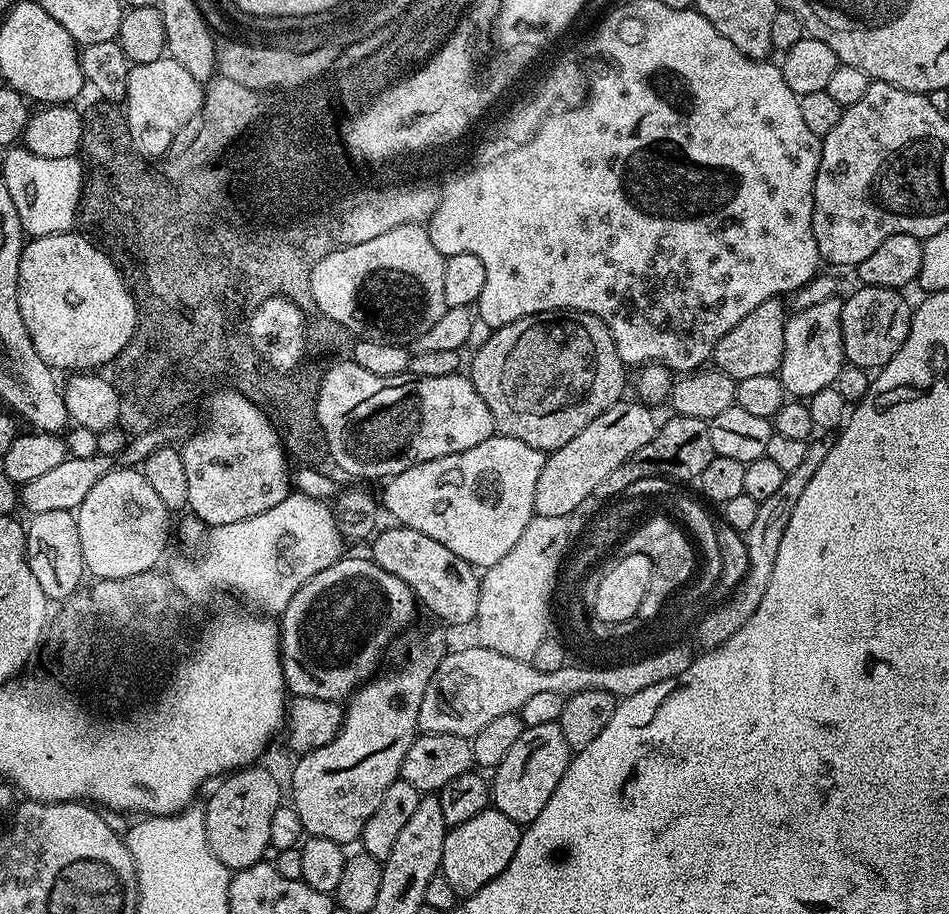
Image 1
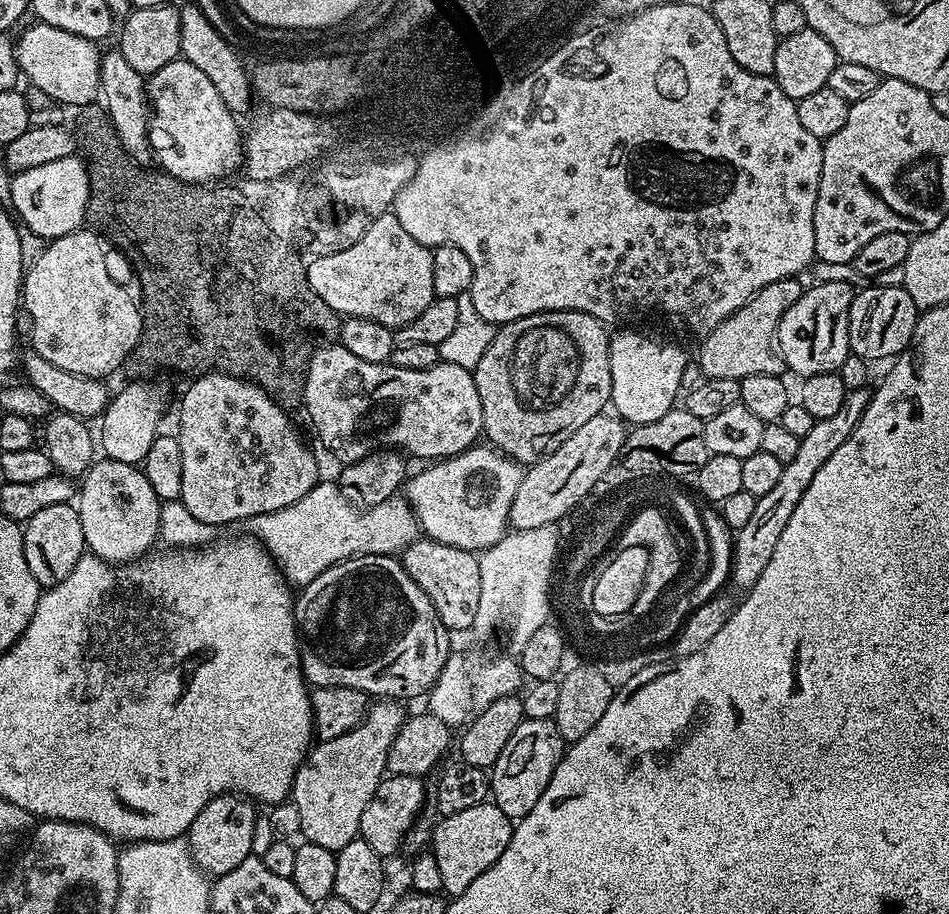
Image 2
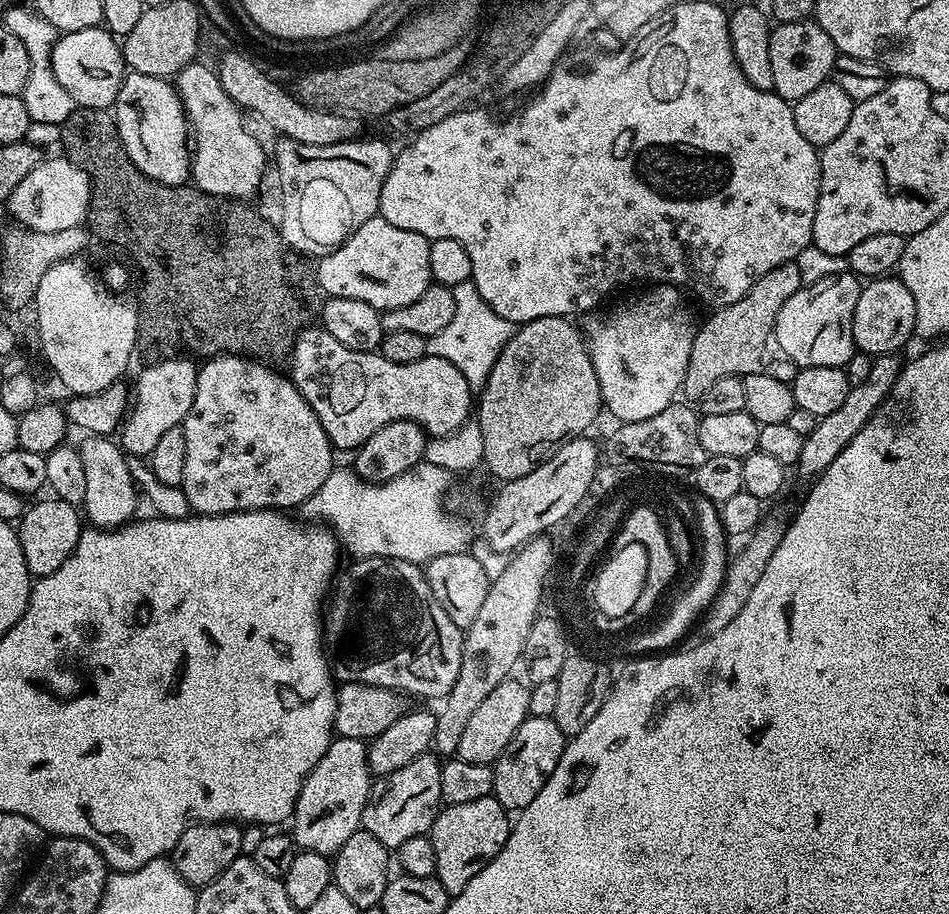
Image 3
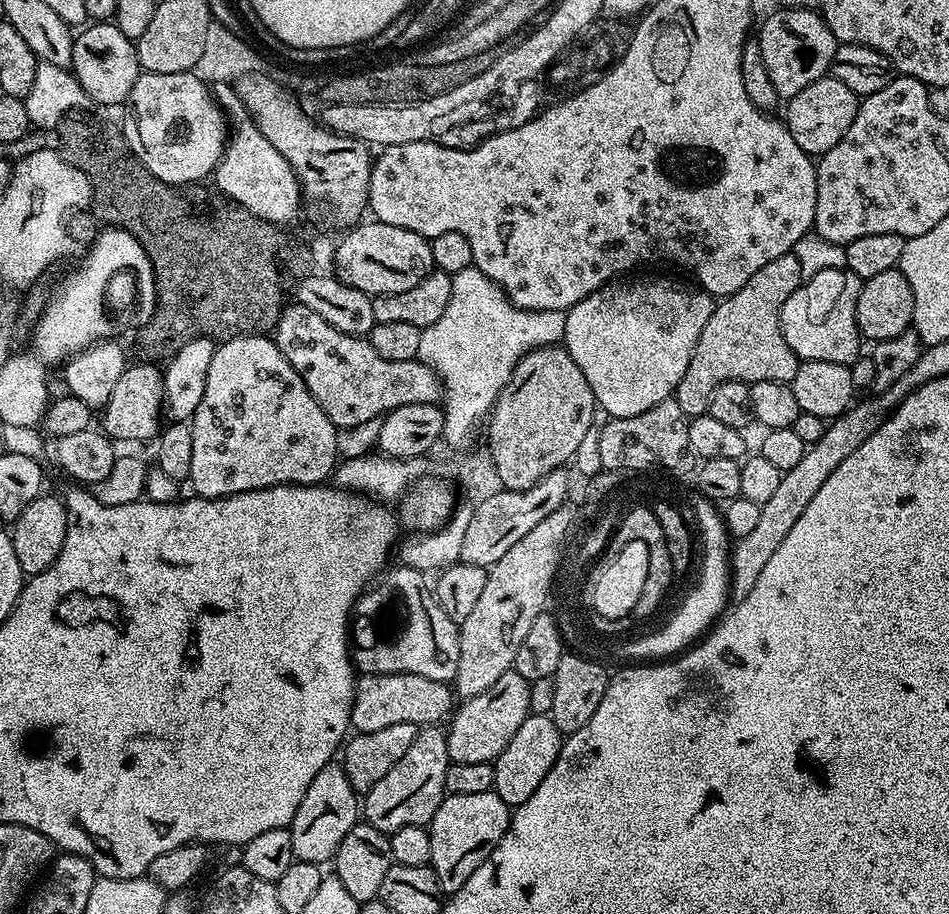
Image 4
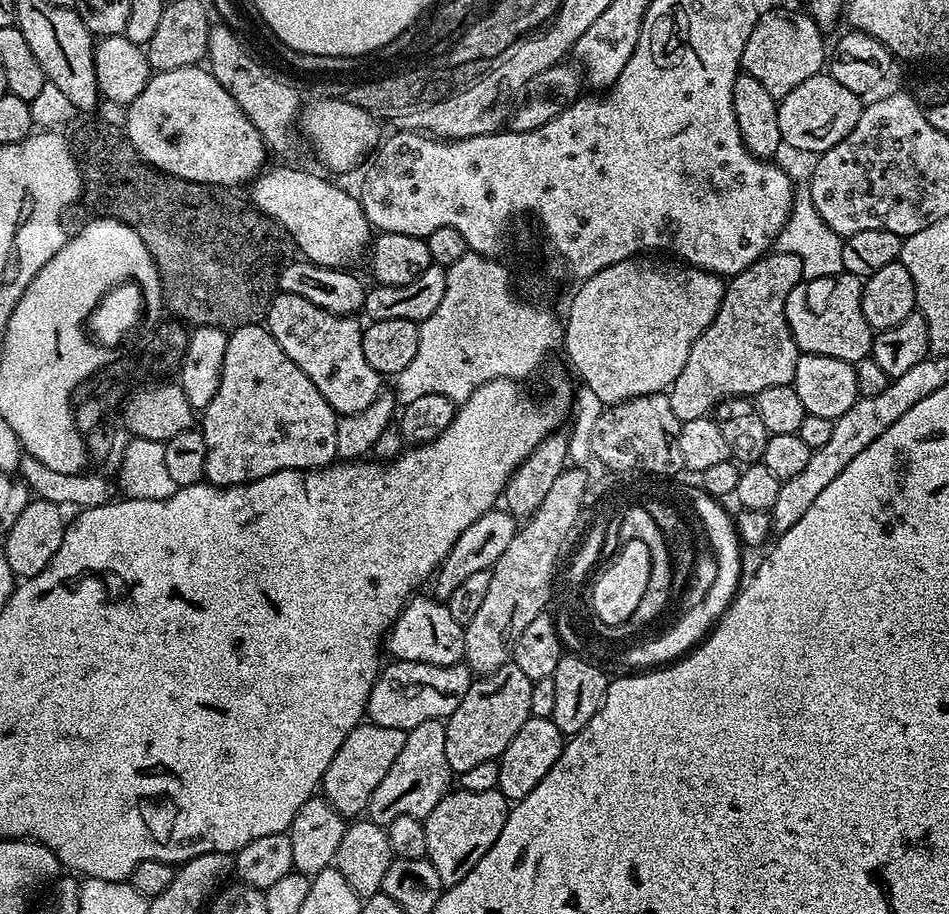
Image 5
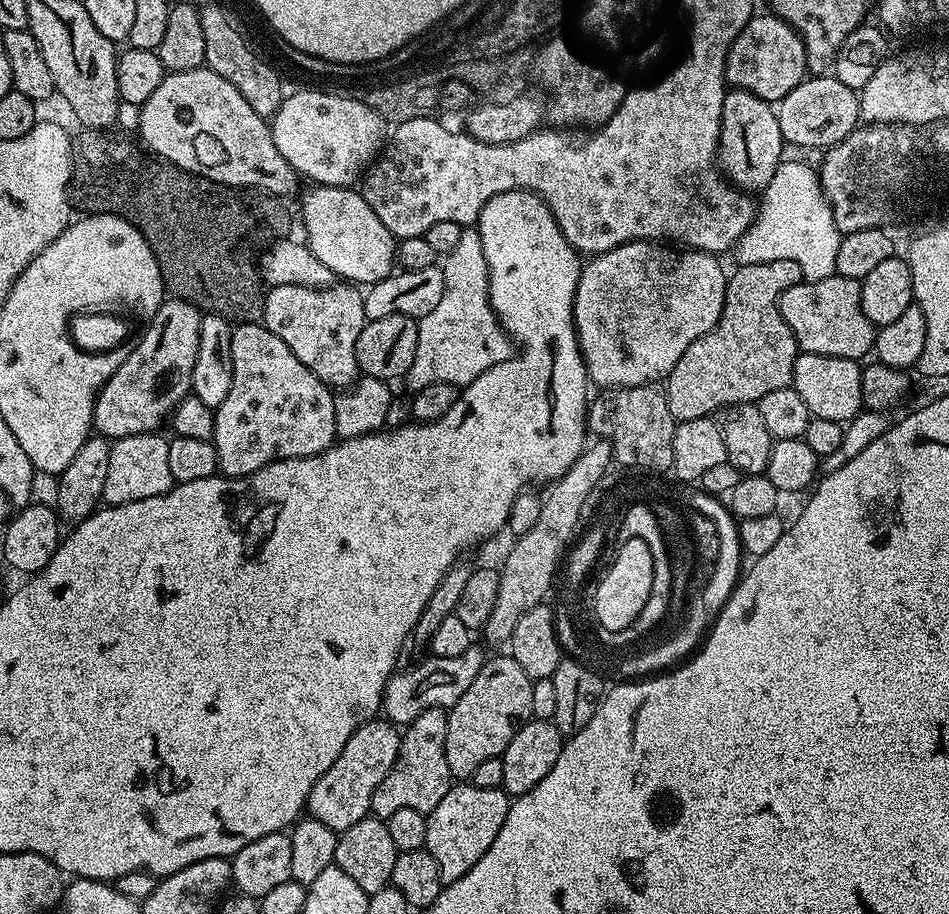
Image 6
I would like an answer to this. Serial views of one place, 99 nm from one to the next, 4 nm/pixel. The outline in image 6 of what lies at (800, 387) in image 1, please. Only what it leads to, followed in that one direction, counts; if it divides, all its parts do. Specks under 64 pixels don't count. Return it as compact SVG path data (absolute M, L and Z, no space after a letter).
M839 274L821 280L809 280L790 286L780 299L780 313L790 326L797 345L803 351L822 354L823 356L837 356L847 360L863 361L864 355L873 351L876 343L877 329L868 321L866 314L862 314L862 302L860 301L860 281L851 280Z

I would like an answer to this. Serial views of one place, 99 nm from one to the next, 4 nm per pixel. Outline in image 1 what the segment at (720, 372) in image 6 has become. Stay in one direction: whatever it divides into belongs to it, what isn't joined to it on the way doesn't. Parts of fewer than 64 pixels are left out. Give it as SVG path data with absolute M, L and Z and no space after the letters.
M780 298L767 300L762 302L762 306L750 310L750 314L746 314L746 318L742 318L742 322L738 322L738 326L734 326L734 330L730 330L730 334L716 344L712 352L715 367L735 381L758 378L758 374L770 376L779 373L784 353L784 303Z

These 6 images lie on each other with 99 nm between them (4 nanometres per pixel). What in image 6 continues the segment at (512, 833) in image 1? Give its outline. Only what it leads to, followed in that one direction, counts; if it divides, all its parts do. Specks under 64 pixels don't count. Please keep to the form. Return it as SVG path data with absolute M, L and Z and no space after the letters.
M460 782L450 789L446 798L442 798L442 802L438 802L438 806L434 806L432 812L427 813L426 850L434 858L434 862L438 862L441 885L462 878L462 874L466 874L466 870L474 867L478 858L482 858L482 854L490 850L494 838L498 838L498 830L502 830L502 822L506 822L509 803L510 797L503 788L482 790L482 786L474 786L471 782Z

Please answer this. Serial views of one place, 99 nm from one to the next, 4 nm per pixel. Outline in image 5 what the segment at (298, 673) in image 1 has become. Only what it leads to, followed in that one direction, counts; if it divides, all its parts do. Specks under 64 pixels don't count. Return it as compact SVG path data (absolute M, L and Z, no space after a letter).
M416 594L404 605L398 618L392 623L386 637L386 652L392 660L405 660L406 662L426 662L430 666L450 666L459 664L464 660L464 631L465 625L454 622L454 614L450 614L447 603L439 602L431 595Z

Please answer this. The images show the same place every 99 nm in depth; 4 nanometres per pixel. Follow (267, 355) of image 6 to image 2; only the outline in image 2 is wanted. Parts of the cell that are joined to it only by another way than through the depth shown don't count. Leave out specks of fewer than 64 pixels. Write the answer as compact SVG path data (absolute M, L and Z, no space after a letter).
M216 378L216 411L202 406L194 418L196 426L191 428L190 436L180 440L183 462L182 494L179 500L194 518L213 526L232 524L235 520L247 522L254 516L270 514L298 502L302 494L310 494L310 490L321 479L320 468L287 415L291 416L262 389L257 391L252 386L234 380Z

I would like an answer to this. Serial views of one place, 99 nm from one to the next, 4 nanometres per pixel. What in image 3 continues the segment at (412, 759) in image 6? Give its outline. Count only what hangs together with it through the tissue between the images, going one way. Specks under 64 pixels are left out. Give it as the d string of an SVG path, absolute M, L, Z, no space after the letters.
M425 754L406 762L402 770L373 779L372 792L362 810L361 829L374 834L389 850L400 848L406 838L429 835L442 807L441 763L439 755Z

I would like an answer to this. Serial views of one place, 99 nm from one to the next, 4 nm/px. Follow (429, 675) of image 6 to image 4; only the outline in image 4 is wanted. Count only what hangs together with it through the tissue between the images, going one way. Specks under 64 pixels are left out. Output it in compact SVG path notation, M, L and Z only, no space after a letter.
M364 674L356 681L351 727L356 732L373 732L386 730L386 726L398 726L398 722L436 726L444 715L447 717L453 711L452 698L453 689L445 681L422 678L422 674Z

